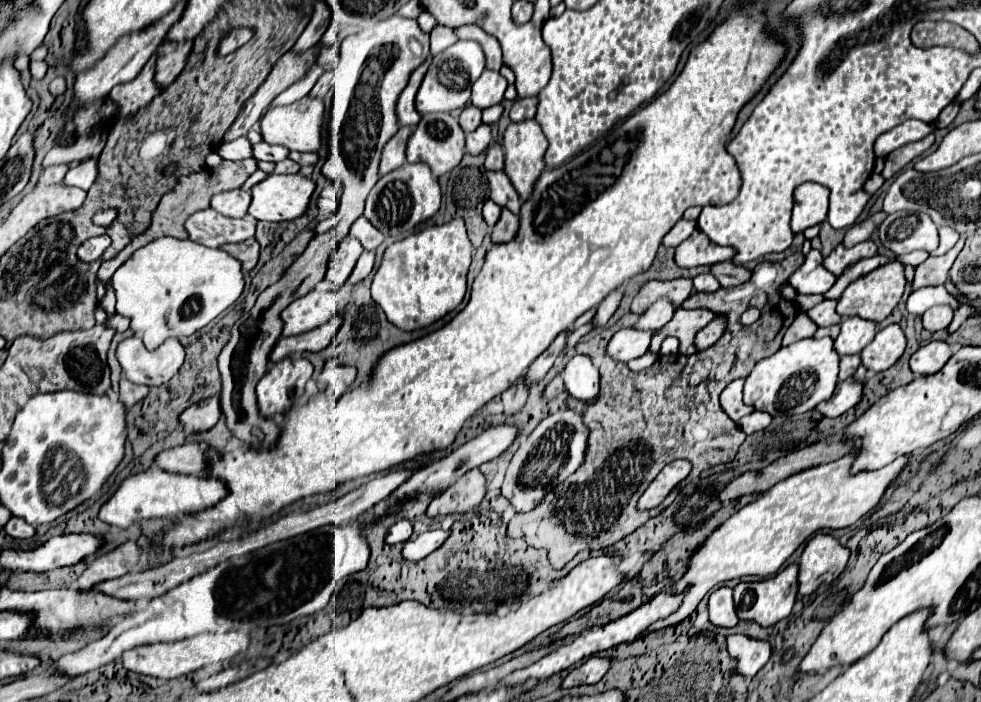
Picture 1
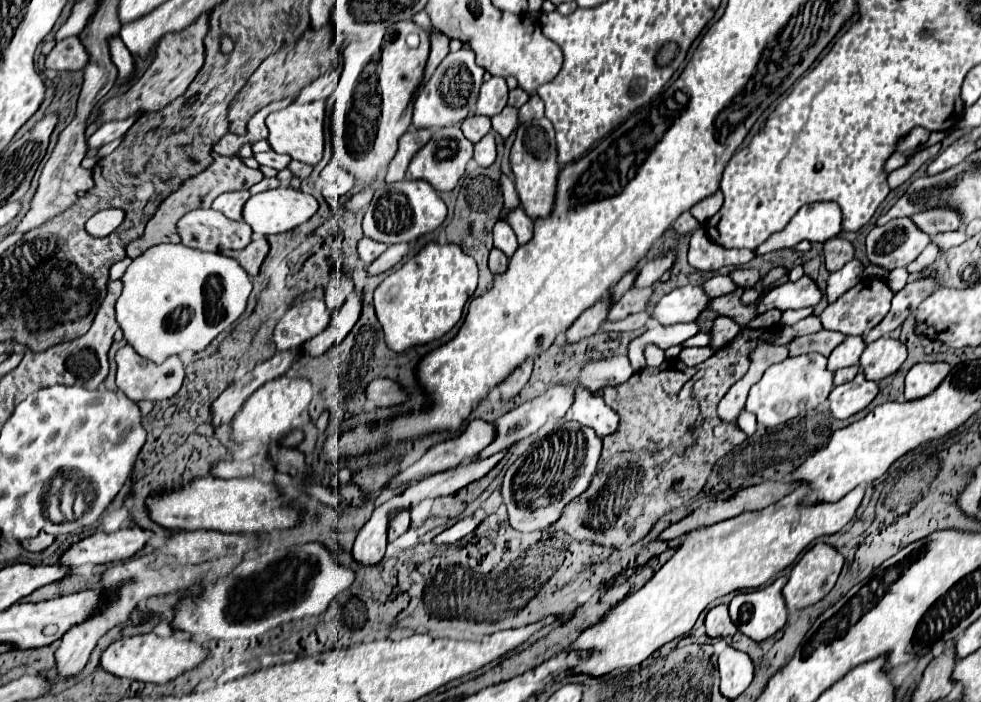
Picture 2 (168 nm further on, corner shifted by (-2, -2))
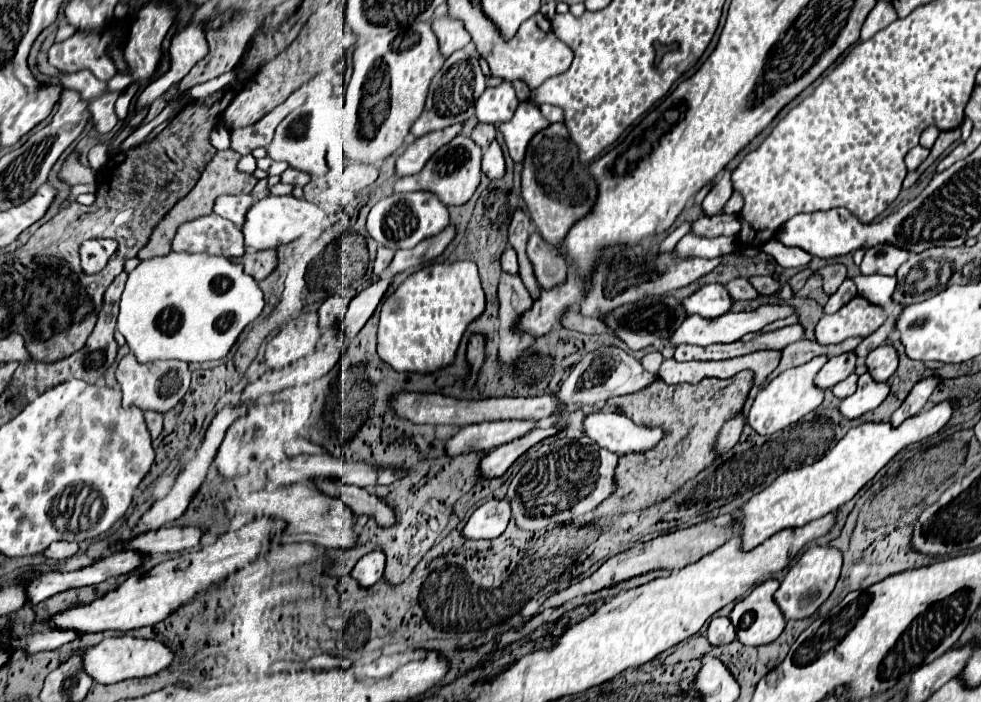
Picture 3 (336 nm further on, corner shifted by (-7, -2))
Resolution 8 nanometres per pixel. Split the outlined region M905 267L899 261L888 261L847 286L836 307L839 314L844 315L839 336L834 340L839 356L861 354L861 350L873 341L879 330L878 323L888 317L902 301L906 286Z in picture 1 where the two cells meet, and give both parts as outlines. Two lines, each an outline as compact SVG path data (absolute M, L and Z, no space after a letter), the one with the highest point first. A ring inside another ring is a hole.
M893 260L884 263L877 269L859 277L847 286L837 303L837 311L844 318L859 316L863 319L875 321L877 324L883 321L902 301L905 289L905 265L899 261Z
M859 316L843 318L839 336L834 340L834 347L839 356L861 354L877 335L879 328L875 321Z

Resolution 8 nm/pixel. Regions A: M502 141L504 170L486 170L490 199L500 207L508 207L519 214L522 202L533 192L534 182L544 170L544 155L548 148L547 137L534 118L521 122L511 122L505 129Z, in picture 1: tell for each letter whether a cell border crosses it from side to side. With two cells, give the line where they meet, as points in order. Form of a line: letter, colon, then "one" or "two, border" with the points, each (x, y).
A: two, border (504, 170), (503, 172), (522, 201)

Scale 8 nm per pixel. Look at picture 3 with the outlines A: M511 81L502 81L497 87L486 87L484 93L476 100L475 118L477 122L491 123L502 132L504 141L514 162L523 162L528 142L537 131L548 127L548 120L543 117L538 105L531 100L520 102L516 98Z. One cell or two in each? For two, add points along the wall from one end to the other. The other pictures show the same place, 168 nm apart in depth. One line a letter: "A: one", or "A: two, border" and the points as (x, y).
A: two, border (519, 103), (512, 116), (500, 122), (497, 126)

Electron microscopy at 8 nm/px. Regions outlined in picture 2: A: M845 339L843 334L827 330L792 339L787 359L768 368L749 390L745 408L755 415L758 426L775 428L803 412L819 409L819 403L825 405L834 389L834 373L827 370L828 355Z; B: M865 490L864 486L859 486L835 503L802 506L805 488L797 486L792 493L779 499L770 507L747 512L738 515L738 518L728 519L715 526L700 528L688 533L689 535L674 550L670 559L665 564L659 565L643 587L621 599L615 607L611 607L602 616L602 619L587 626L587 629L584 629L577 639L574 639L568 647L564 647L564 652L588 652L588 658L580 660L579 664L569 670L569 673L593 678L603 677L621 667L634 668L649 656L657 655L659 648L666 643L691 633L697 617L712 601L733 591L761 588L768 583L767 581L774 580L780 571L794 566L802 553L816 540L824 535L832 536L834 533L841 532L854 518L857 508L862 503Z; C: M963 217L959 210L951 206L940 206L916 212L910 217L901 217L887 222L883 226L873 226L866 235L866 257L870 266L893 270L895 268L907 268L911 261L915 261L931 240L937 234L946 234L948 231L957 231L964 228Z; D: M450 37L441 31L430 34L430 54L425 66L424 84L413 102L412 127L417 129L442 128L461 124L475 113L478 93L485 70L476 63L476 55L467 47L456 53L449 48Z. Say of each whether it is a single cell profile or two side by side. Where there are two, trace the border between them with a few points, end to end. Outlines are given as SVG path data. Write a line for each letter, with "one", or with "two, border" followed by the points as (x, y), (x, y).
A: two, border (788, 356), (816, 351), (827, 357)
B: one
C: two, border (910, 217), (911, 221), (930, 240)
D: two, border (450, 52), (438, 63), (432, 75), (424, 82)

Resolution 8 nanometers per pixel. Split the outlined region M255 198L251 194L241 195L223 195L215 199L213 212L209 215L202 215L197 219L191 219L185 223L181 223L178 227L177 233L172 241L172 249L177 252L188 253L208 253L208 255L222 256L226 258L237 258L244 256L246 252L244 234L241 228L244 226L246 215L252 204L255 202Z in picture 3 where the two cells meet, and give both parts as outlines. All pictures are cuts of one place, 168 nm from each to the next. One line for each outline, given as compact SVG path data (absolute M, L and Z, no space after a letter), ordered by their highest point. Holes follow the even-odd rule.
M251 194L223 195L215 199L213 213L232 221L238 228L243 228L246 215L255 198Z
M213 212L181 223L172 241L172 249L231 259L244 256L246 252L241 228Z

